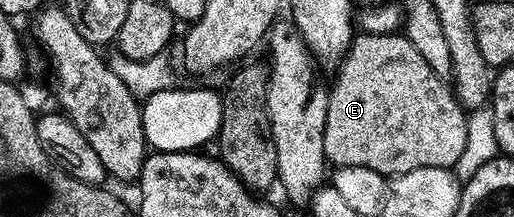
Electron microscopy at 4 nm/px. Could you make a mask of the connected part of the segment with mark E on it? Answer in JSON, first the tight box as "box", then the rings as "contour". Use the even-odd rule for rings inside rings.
{"box":[324,32,468,179],"contour":[[[357,32],[352,38],[352,44],[344,55],[342,64],[335,74],[336,82],[332,85],[332,94],[326,97],[324,110],[324,155],[333,166],[339,167],[370,167],[370,171],[378,171],[386,179],[402,175],[406,171],[418,171],[422,167],[442,167],[452,169],[458,163],[462,151],[466,151],[466,131],[468,119],[465,110],[457,104],[456,98],[449,86],[430,69],[422,56],[414,49],[414,44],[399,32],[394,33],[366,33]]]}

